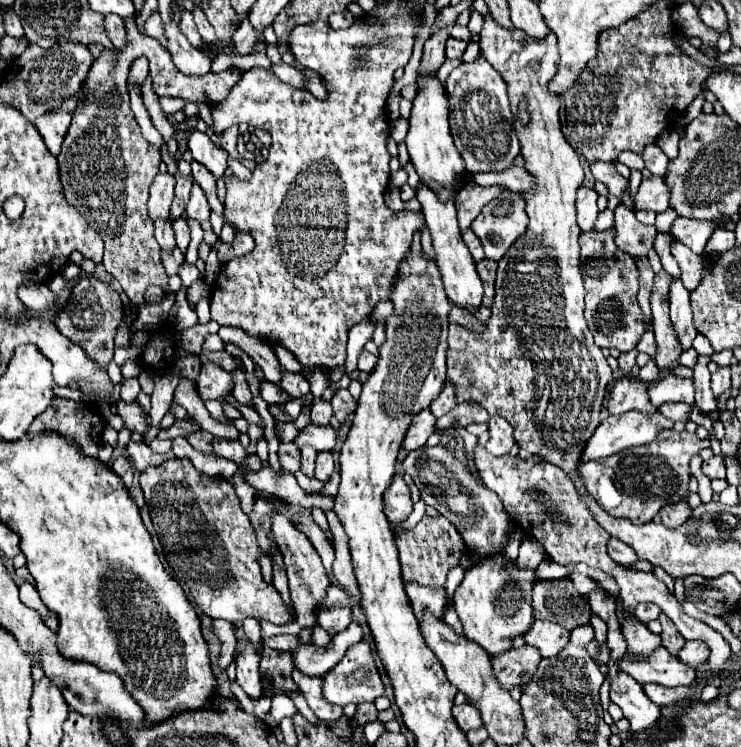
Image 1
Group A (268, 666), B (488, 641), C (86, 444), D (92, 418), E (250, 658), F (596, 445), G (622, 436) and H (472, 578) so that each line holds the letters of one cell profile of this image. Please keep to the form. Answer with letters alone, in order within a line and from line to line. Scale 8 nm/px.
A
B H
C D
E
F G

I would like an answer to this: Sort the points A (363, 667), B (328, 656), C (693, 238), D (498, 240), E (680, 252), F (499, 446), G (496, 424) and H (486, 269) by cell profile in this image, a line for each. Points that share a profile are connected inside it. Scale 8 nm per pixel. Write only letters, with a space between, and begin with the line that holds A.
A
B
C
D
E
F G
H

